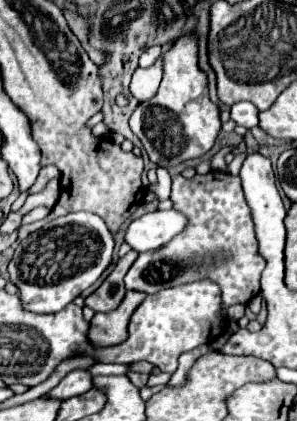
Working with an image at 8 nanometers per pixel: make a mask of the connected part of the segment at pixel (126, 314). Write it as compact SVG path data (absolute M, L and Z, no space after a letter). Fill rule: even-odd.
M128 290L120 306L112 312L98 312L90 320L90 342L94 346L112 346L128 338L128 322L136 306L146 298L138 290Z

